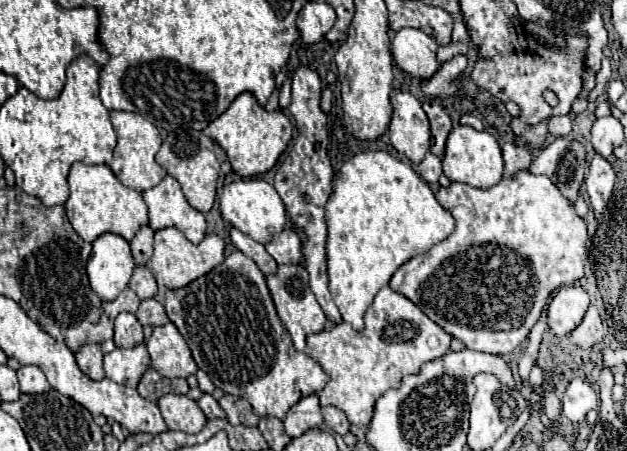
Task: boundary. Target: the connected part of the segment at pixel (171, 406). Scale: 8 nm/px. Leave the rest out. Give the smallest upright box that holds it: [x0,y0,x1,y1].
[157,395,207,433]

